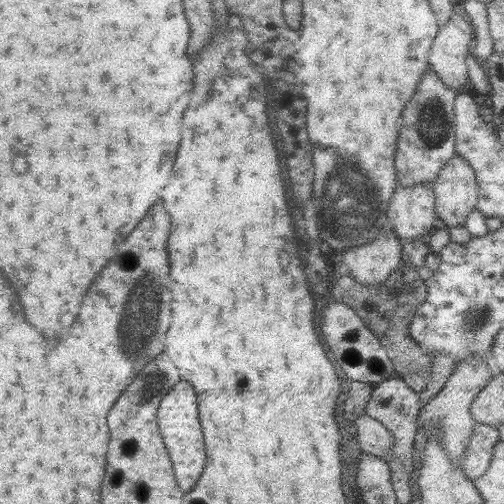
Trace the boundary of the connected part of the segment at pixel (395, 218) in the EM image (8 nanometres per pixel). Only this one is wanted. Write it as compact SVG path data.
M397 182L387 208L387 226L401 242L417 240L423 234L435 230L437 214L433 188L423 182L413 186L403 186Z

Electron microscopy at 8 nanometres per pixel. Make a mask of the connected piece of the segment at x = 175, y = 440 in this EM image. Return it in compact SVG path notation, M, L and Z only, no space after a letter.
M179 380L159 402L157 408L157 426L163 436L167 454L173 464L175 480L181 492L189 492L193 484L197 482L199 474L203 472L205 464L205 452L203 452L203 430L199 424L199 410L197 410L197 394L187 384L187 380Z

